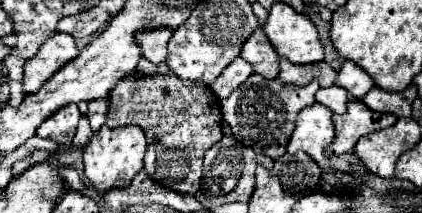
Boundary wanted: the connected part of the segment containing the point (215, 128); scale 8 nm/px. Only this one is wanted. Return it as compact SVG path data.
M134 72L122 78L110 92L106 126L118 128L124 124L136 124L144 130L148 140L144 170L152 180L182 194L200 190L202 158L222 138L220 100L208 86L176 78L176 74L138 76Z

